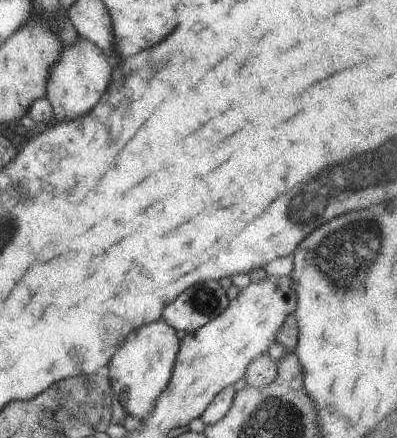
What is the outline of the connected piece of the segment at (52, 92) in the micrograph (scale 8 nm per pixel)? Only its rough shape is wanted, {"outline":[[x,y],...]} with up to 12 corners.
{"outline":[[84,37],[48,71],[57,123],[86,115],[113,64]]}

